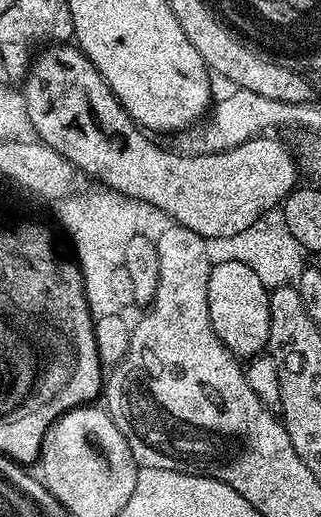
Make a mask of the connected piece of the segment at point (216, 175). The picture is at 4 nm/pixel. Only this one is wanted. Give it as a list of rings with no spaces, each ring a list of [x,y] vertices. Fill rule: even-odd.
[[[53,44],[41,49],[28,67],[22,93],[33,135],[39,141],[66,156],[89,179],[97,178],[101,187],[154,204],[175,225],[190,228],[203,238],[245,231],[297,189],[298,163],[293,151],[286,150],[276,136],[251,138],[216,154],[163,150],[133,122],[98,68],[75,45]]]

